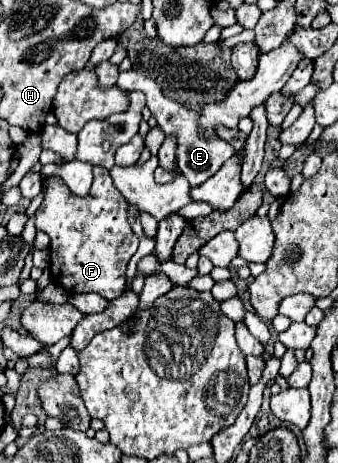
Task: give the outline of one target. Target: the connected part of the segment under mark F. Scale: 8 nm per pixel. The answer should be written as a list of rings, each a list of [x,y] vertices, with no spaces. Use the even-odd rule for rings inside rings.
[[[94,166],[94,182],[86,196],[76,196],[70,188],[58,178],[50,176],[44,184],[44,202],[36,210],[36,228],[44,230],[50,236],[50,272],[52,280],[58,282],[66,294],[84,294],[98,292],[106,300],[114,300],[124,292],[126,286],[126,264],[138,250],[138,236],[132,232],[128,224],[128,204],[116,186],[112,184],[112,176],[106,168]]]

